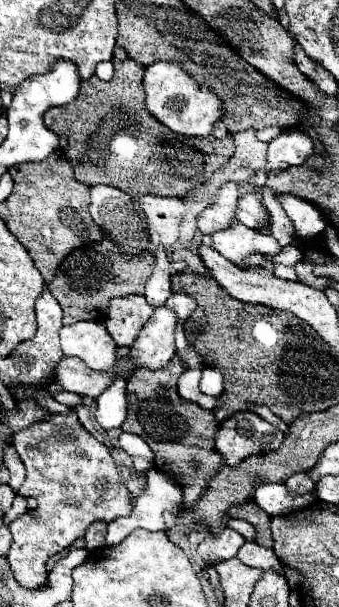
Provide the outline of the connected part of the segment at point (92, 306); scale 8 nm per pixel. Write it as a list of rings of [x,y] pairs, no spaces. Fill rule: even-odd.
[[[102,239],[100,243],[72,251],[60,265],[56,279],[48,285],[48,291],[56,297],[64,311],[64,325],[88,319],[102,321],[114,297],[144,293],[144,283],[152,273],[152,265],[154,257],[150,251],[140,251],[138,255],[124,255],[116,243],[112,243],[110,239]]]

